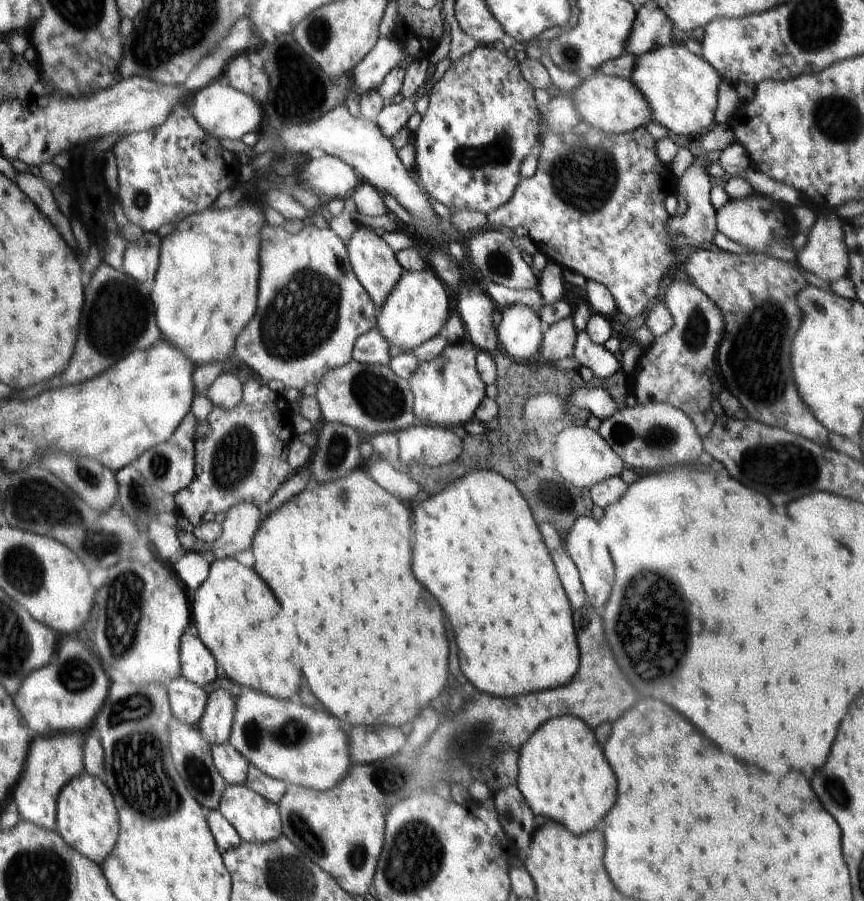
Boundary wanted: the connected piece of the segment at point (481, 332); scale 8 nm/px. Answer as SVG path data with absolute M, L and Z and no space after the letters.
M462 284L458 295L458 312L464 323L467 339L477 349L488 353L498 348L496 328L493 321L494 304L482 292L470 292L469 286Z

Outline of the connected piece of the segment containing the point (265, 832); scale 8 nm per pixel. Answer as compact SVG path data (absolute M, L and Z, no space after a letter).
M226 785L221 794L218 810L230 822L242 841L249 843L267 843L275 841L283 834L283 826L277 804L266 800L257 792L244 785Z

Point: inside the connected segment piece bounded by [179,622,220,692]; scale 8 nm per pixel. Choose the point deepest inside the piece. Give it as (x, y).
(197, 665)

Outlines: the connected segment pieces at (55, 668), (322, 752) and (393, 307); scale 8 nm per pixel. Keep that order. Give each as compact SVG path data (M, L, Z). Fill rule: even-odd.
M64 640L56 660L46 668L32 671L23 680L14 701L24 722L36 736L50 736L56 732L82 732L97 718L108 696L110 680L106 678L100 660L92 656L80 642Z
M248 687L242 688L235 705L229 743L264 774L317 791L334 788L347 775L352 764L347 734L340 720L326 709L271 697Z
M430 268L420 272L403 270L383 307L377 312L375 328L389 345L396 344L411 351L438 333L442 333L451 314L450 300L444 283Z

